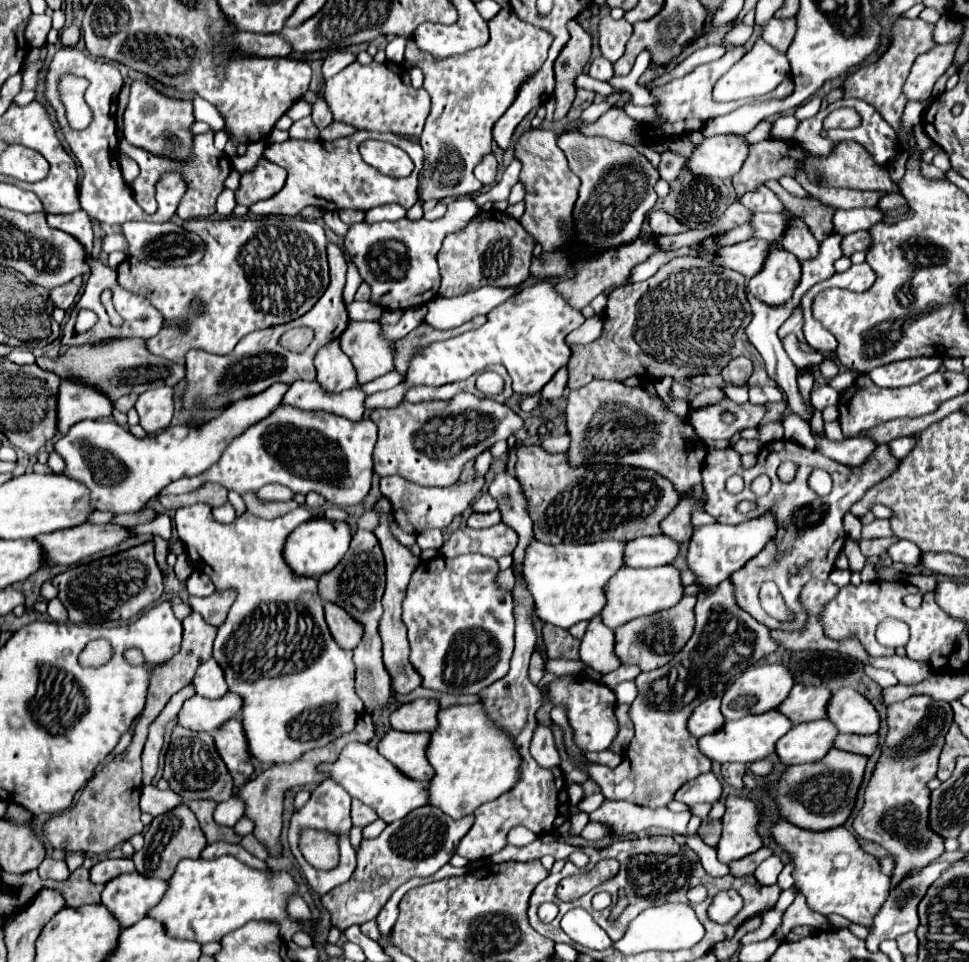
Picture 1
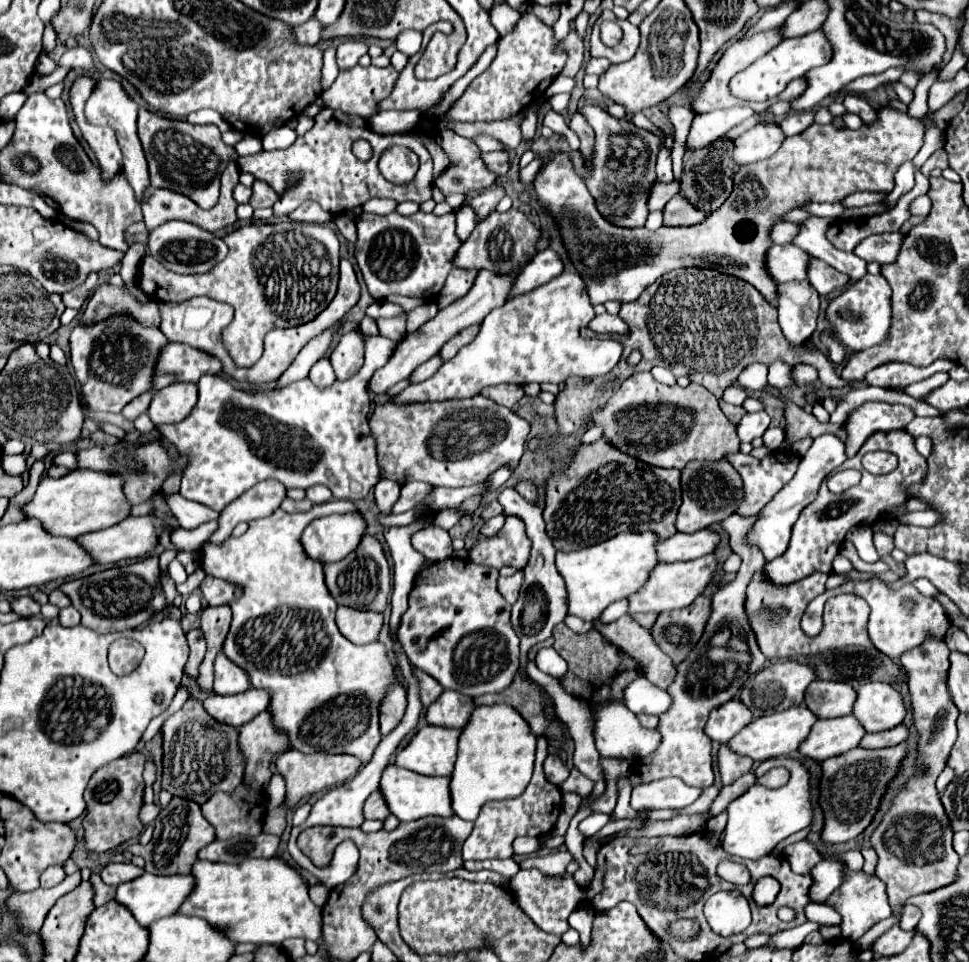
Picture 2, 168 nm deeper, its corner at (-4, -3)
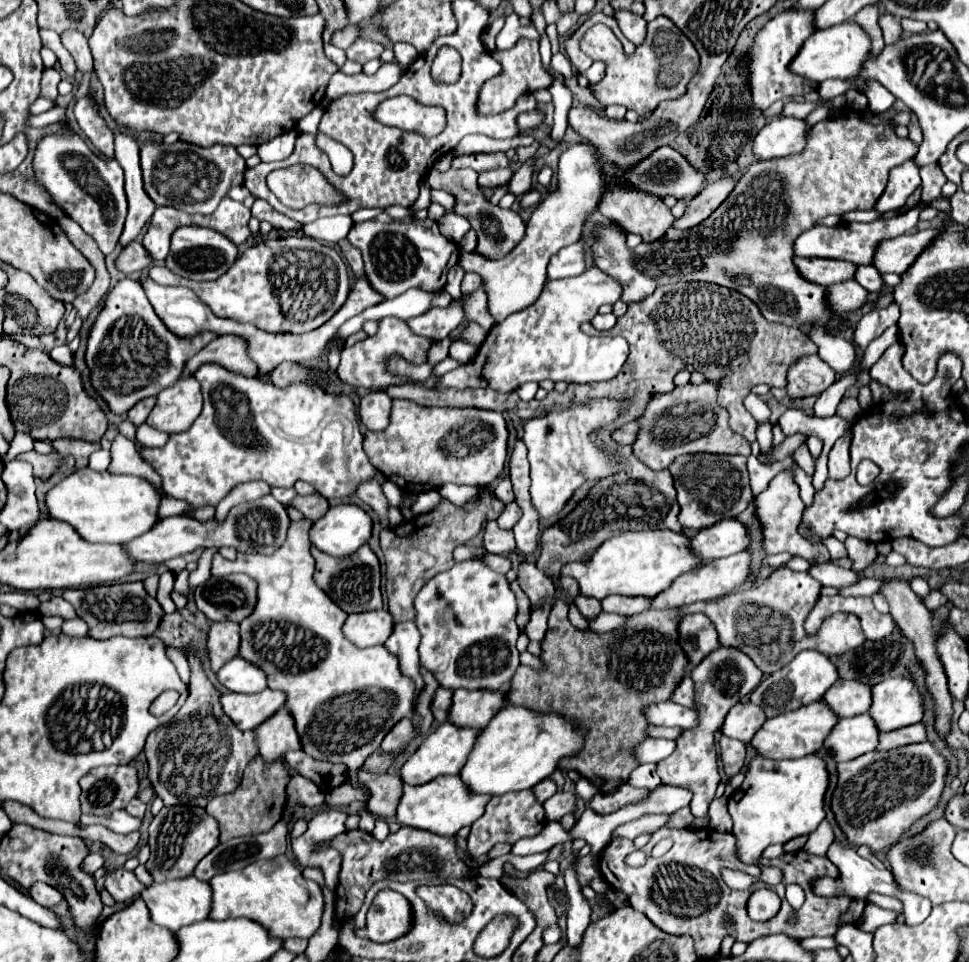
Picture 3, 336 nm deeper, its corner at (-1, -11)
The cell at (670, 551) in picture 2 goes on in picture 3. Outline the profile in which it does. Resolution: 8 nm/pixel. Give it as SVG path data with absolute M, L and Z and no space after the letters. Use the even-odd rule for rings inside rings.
M737 518L721 520L715 526L703 528L691 540L693 552L697 552L697 556L701 556L707 562L747 550L749 544L751 544L749 528L745 528L745 524L741 524Z

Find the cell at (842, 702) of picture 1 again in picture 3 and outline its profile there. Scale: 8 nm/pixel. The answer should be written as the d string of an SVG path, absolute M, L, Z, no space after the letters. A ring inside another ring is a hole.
M889 678L873 686L871 718L881 732L911 726L923 720L923 694L909 678Z

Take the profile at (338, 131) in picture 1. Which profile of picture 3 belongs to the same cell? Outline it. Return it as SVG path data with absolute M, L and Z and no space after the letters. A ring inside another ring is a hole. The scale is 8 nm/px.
M471 168L465 170L447 170L447 172L437 172L431 170L429 172L429 186L435 190L443 190L449 192L455 198L455 204L459 206L459 214L465 216L471 222L471 228L477 232L479 244L477 244L477 254L481 256L491 256L493 260L503 258L507 252L511 252L519 240L525 236L525 224L521 220L521 216L515 210L503 210L497 204L491 204L489 198L483 194L483 190L477 184L477 172L473 172Z

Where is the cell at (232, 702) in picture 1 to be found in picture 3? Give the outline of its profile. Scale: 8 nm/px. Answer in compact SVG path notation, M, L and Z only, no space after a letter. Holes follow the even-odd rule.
M263 690L257 694L225 694L221 698L225 714L235 722L239 730L253 730L257 724L263 724L285 704L285 692L281 690Z

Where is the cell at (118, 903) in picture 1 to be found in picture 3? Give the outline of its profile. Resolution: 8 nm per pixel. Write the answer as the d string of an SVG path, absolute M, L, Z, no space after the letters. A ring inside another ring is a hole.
M189 876L189 878L181 878L181 880L167 880L161 884L155 882L147 890L143 890L141 898L147 902L151 920L155 924L177 932L177 928L183 928L183 926L189 926L189 924L209 918L211 894L213 894L213 890L209 888L209 882L201 882L195 876Z

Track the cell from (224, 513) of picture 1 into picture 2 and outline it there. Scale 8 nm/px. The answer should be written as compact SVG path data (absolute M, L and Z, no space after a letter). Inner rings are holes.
M212 520L212 522L202 524L202 526L196 528L196 530L176 528L176 530L170 534L170 540L172 540L172 544L174 544L178 550L196 552L196 550L202 546L202 542L206 542L206 538L212 536L212 532L216 532L216 526L218 526L218 522Z

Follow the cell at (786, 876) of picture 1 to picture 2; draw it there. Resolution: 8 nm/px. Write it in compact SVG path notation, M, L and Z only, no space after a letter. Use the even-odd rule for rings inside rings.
M806 840L788 846L788 848L784 850L784 854L786 854L786 860L788 860L792 872L796 872L796 874L808 874L808 872L820 862L818 852L816 852L814 846L812 846L810 842L806 842Z

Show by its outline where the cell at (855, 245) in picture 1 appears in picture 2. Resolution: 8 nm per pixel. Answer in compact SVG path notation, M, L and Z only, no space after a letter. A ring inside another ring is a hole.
M888 232L888 234L874 234L864 238L856 248L854 254L866 262L878 262L878 264L890 264L898 256L898 248L902 244L900 232Z

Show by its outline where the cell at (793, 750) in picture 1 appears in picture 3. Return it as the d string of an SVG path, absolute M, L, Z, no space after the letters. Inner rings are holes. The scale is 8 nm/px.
M859 714L853 718L841 718L825 740L825 748L831 750L837 762L853 760L865 752L877 748L879 728L869 714Z

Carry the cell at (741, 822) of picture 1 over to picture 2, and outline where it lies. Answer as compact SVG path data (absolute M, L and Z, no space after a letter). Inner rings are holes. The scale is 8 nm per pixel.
M770 758L764 760L758 768L756 768L756 778L760 778L762 774L766 774L772 768L784 766L790 772L790 780L788 784L784 784L782 788L770 790L762 784L754 784L750 786L750 790L742 796L738 796L736 800L732 800L728 804L728 824L724 830L724 842L722 848L730 854L730 856L738 856L738 858L748 858L748 860L758 860L766 854L772 852L772 848L784 840L786 836L804 830L810 820L812 820L812 807L810 804L810 786L808 786L808 770L792 758Z

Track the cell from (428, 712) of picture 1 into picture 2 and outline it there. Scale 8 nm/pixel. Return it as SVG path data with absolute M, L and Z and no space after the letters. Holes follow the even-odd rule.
M444 690L436 704L428 706L426 722L432 726L444 726L444 728L464 728L472 712L472 698L456 692L456 690Z

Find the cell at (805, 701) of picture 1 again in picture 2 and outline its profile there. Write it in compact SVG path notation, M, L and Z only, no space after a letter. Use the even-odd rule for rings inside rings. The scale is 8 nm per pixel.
M814 680L808 688L804 702L818 718L838 718L852 712L856 692L848 684Z

